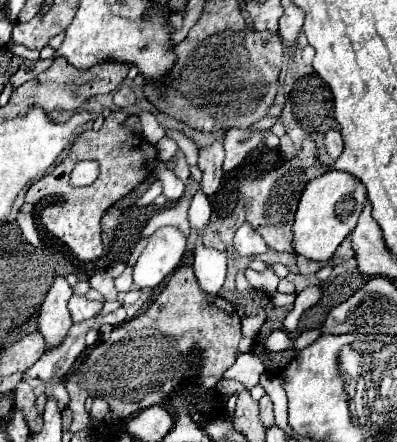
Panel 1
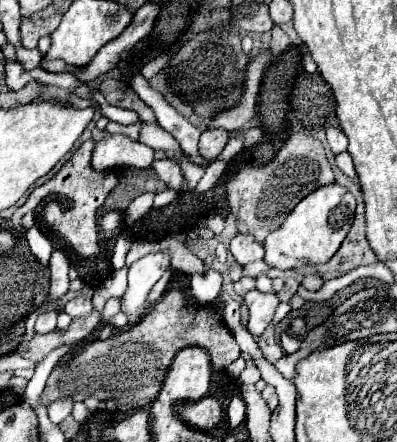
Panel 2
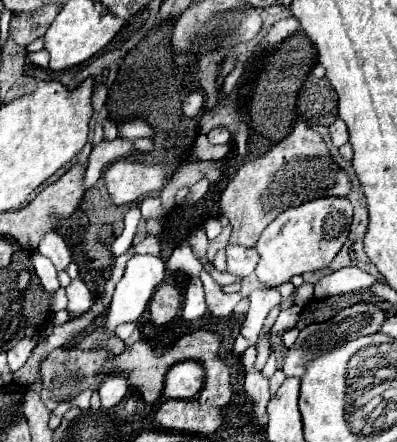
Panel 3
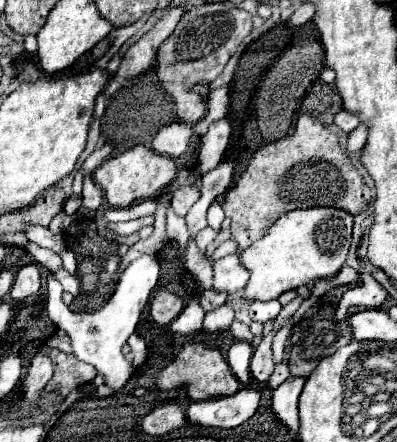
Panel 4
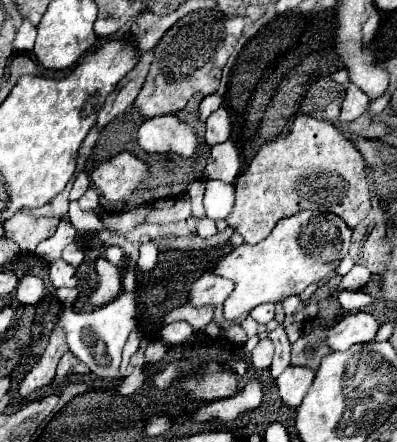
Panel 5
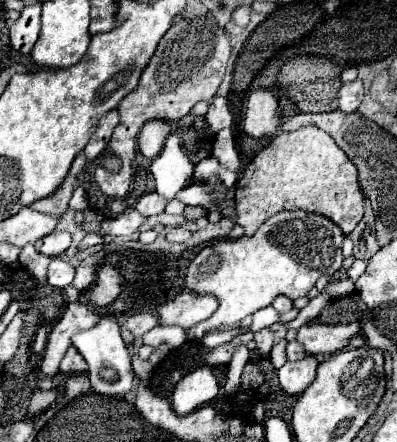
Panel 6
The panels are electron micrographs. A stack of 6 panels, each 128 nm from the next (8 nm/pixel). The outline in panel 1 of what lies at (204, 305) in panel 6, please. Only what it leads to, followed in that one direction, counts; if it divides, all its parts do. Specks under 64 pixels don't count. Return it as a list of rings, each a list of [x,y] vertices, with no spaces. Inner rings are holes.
[[[244,222],[244,224],[236,230],[234,248],[236,248],[238,254],[242,254],[242,256],[258,256],[258,254],[262,254],[262,252],[268,250],[264,238],[262,238],[248,222]]]

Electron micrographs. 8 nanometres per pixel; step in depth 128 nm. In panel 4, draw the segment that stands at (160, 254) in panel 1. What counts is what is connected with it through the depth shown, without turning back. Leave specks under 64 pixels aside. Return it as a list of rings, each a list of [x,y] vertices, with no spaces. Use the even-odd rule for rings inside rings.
[[[140,256],[136,260],[132,260],[128,264],[128,268],[122,272],[118,284],[116,284],[116,292],[112,294],[112,298],[98,310],[98,312],[90,312],[90,314],[80,314],[80,312],[72,312],[64,302],[62,302],[62,288],[60,282],[54,278],[54,274],[48,274],[48,316],[50,320],[64,330],[70,338],[72,338],[72,348],[74,348],[74,356],[82,362],[92,364],[98,374],[104,376],[106,386],[110,386],[114,392],[122,390],[124,384],[132,378],[134,374],[134,364],[122,354],[122,346],[126,344],[128,336],[134,334],[136,324],[140,320],[140,314],[144,310],[144,306],[150,300],[150,292],[154,290],[156,282],[160,276],[160,264],[156,260],[156,256]]]

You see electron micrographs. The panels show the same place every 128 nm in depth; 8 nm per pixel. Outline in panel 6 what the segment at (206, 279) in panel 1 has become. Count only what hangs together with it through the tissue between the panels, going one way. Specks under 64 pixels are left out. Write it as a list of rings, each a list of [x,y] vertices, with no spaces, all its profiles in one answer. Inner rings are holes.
[[[156,326],[152,328],[148,334],[144,334],[144,344],[150,344],[150,346],[162,346],[166,344],[168,348],[176,350],[180,348],[188,338],[188,332],[180,326]]]

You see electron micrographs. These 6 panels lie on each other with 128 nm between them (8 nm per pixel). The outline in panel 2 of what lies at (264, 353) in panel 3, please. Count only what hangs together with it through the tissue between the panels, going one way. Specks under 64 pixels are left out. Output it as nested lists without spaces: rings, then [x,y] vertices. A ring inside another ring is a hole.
[[[255,365],[246,367],[246,369],[241,372],[239,379],[243,384],[255,384],[261,379],[260,371]]]

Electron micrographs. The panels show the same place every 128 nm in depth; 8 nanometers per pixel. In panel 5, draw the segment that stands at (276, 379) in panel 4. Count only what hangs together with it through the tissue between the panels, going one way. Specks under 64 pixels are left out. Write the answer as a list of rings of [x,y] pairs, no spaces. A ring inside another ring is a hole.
[[[276,304],[276,322],[278,322],[278,328],[269,333],[268,338],[272,340],[274,344],[274,360],[272,360],[272,366],[270,366],[270,376],[272,378],[278,378],[288,366],[290,366],[290,342],[286,335],[284,326],[284,312],[282,312],[282,306]]]

